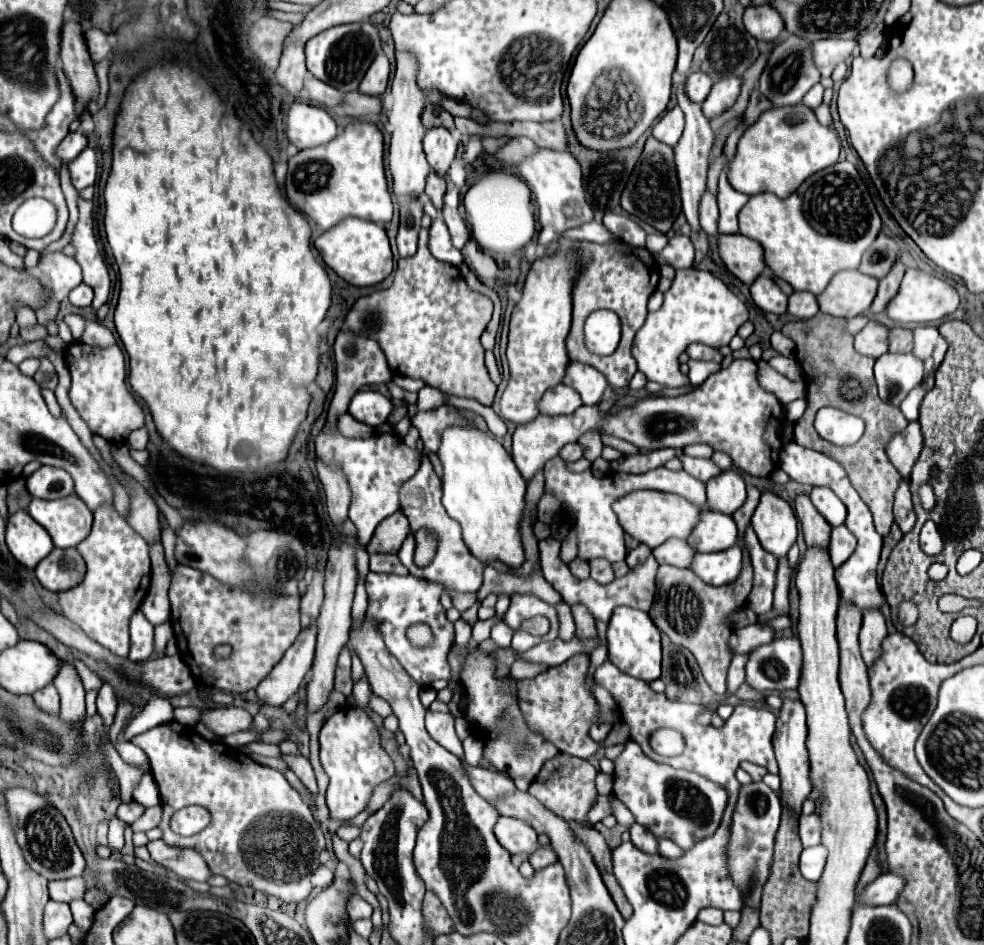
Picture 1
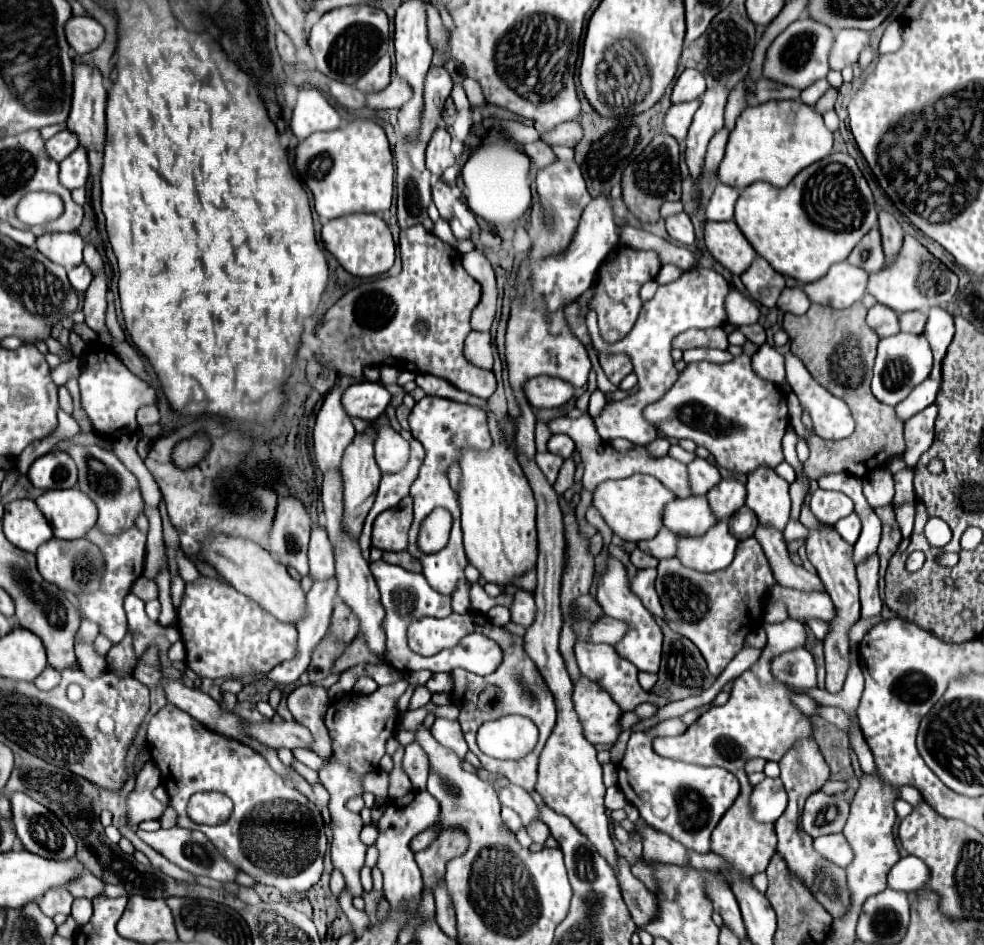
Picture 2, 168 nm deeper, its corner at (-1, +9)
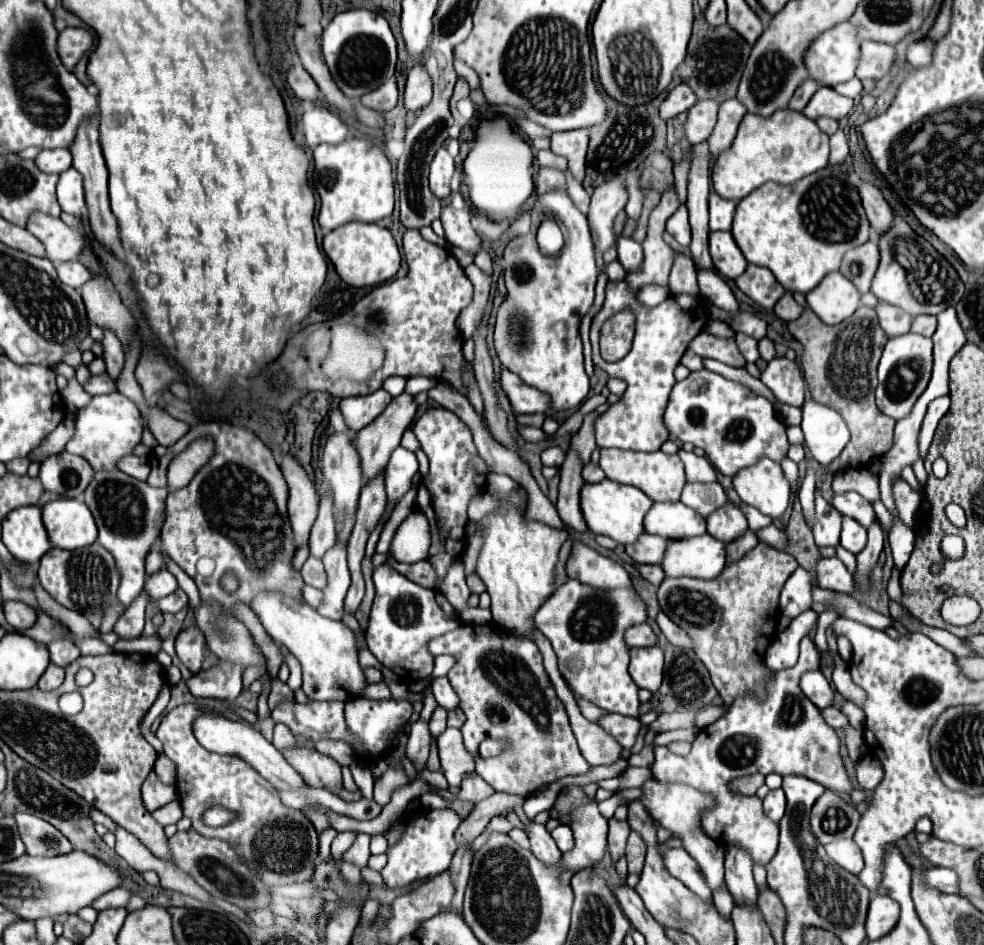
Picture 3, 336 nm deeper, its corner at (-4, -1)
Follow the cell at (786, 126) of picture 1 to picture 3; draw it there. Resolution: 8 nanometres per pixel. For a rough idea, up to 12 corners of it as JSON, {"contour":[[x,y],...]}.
{"contour":[[800,111],[746,113],[712,167],[720,197],[790,185],[828,165]]}

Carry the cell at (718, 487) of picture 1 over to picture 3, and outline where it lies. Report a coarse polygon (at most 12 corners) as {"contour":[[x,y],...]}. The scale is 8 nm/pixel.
{"contour":[[732,501],[708,515],[708,533],[724,543],[748,529]]}

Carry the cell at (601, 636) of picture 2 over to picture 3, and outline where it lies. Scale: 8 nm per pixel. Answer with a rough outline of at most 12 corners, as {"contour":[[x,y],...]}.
{"contour":[[650,625],[628,627],[628,647],[648,647],[656,643]]}

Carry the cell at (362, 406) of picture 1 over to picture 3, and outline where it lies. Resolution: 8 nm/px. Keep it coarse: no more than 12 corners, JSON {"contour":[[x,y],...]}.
{"contour":[[384,389],[346,397],[340,413],[348,429],[370,425],[392,401]]}

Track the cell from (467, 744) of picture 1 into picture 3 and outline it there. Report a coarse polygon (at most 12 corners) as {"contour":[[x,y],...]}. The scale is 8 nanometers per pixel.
{"contour":[[478,773],[464,777],[456,795],[478,801],[490,797],[494,789]]}

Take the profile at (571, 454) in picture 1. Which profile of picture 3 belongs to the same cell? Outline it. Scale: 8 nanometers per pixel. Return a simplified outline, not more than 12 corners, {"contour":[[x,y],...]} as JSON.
{"contour":[[560,447],[542,451],[542,463],[560,467],[566,459],[566,451]]}

